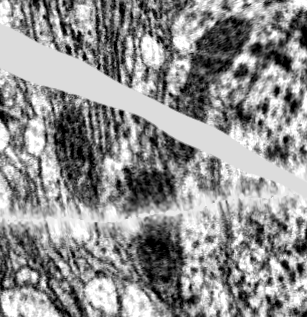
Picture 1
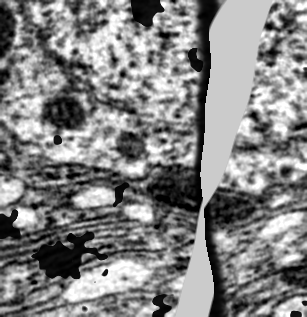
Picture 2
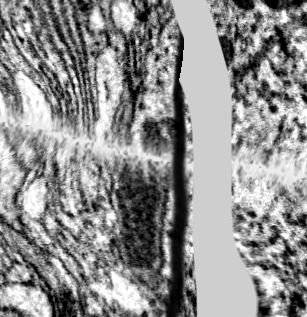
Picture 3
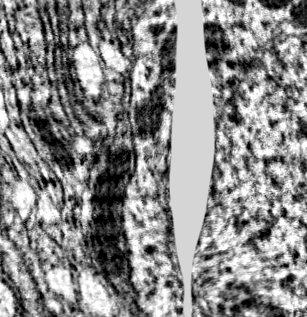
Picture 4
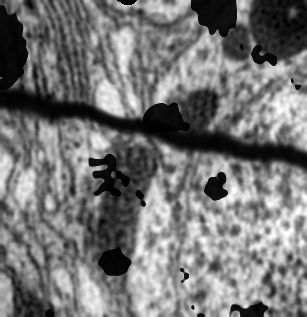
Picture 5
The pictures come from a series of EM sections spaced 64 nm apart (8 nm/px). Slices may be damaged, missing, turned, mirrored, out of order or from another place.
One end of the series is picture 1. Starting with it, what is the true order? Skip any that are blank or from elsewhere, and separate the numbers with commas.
1, 4, 5, 3, 2

